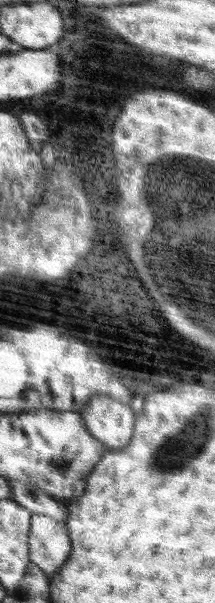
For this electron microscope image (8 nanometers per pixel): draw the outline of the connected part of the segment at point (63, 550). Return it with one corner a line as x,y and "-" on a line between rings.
36,514
31,517
30,558
48,578
63,570
71,558
70,531
62,520

